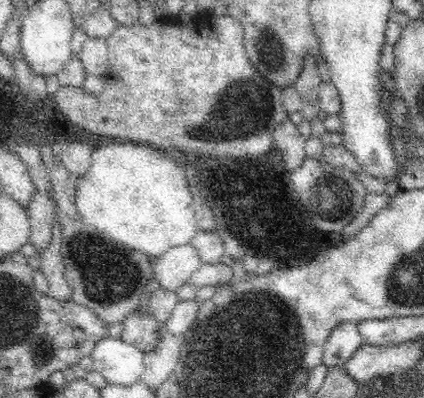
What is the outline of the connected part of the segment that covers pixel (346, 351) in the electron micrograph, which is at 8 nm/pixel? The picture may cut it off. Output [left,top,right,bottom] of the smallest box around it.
[322,321,362,368]

